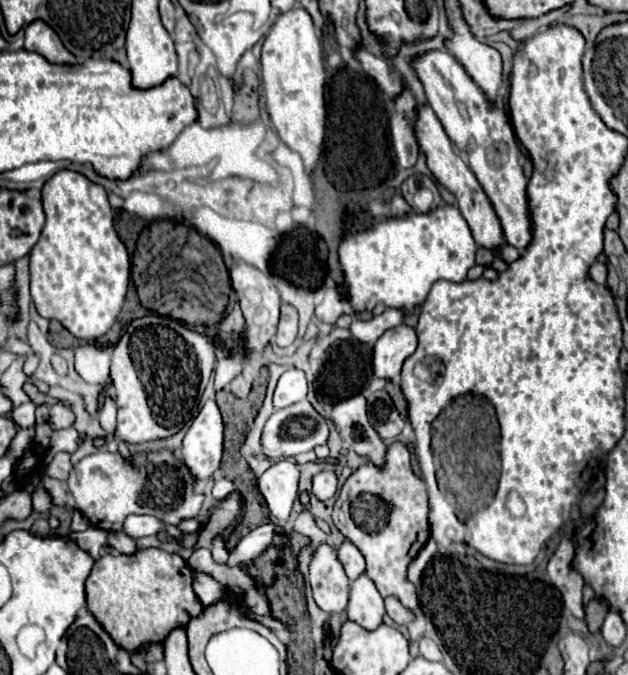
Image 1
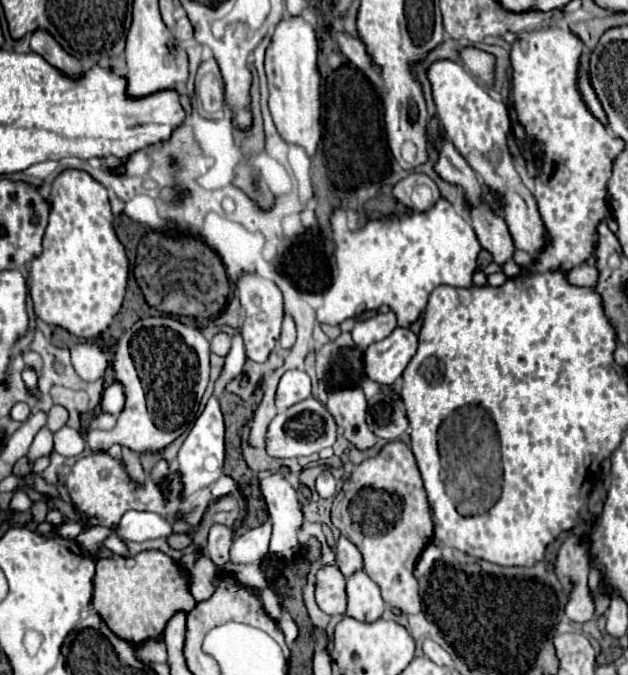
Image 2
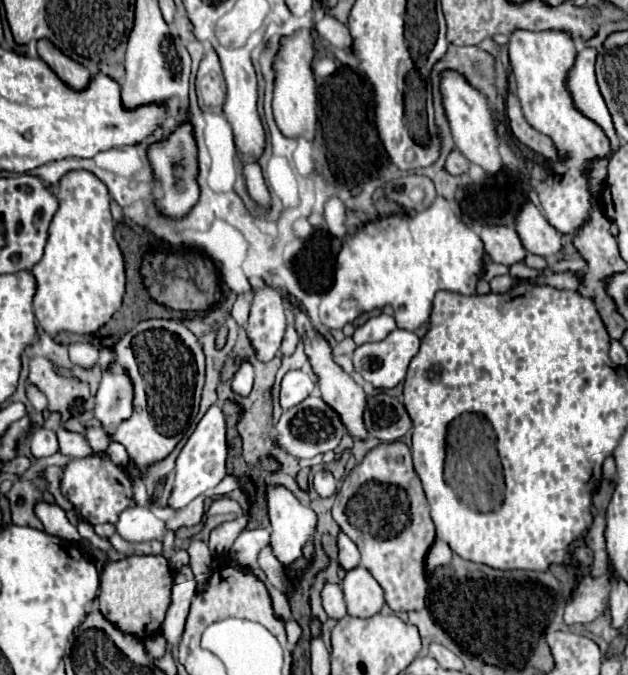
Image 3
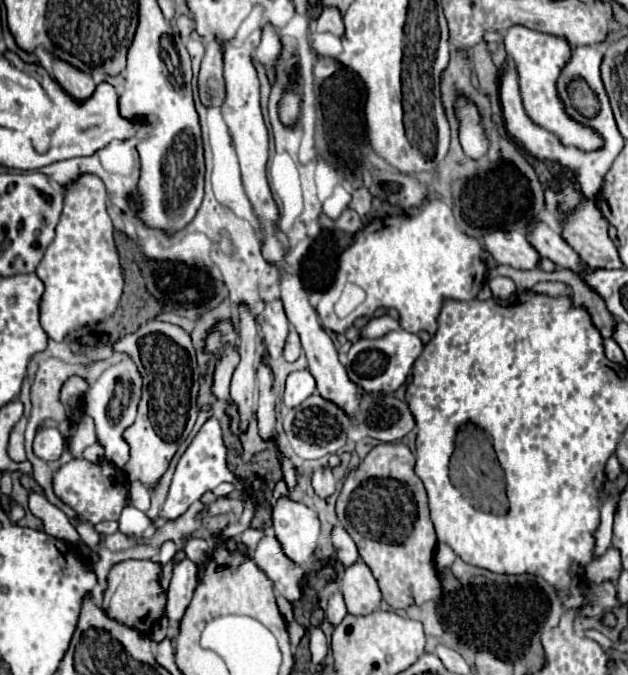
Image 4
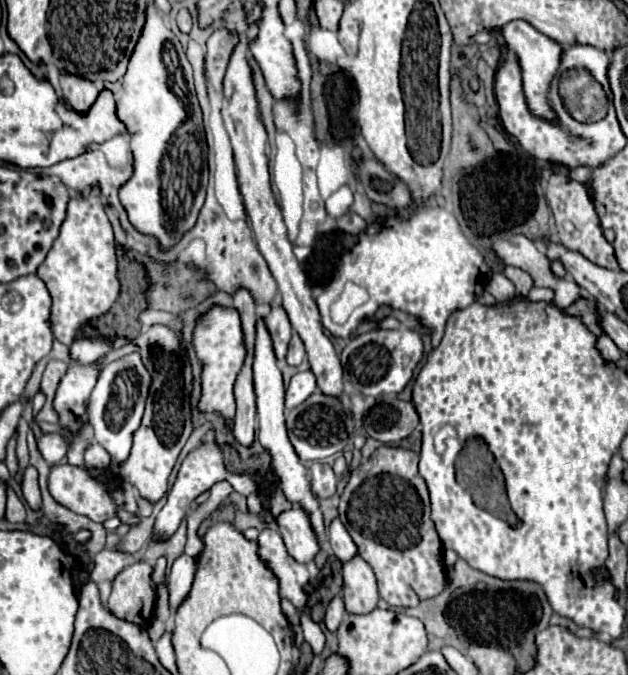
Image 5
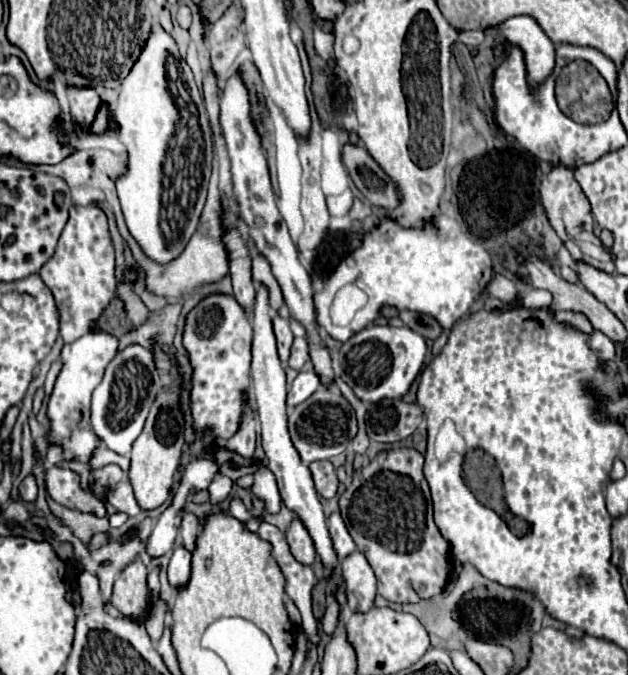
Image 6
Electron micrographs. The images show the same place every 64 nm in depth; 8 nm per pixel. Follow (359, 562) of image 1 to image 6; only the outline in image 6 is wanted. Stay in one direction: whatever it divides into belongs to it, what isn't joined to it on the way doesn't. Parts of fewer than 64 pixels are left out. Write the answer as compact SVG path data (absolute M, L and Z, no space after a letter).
M332 512L332 516L328 518L328 530L330 530L332 542L334 542L334 550L336 550L340 560L344 560L348 554L352 554L356 550L356 544L352 540L352 536L348 534L340 512Z

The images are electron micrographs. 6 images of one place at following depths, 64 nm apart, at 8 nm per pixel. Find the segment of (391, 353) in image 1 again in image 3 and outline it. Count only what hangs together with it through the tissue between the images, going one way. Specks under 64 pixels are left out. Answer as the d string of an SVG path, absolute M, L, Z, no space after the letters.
M396 328L394 332L390 332L380 342L368 342L368 344L358 346L354 350L354 356L352 356L352 366L374 388L388 390L388 388L394 388L396 384L400 384L404 380L404 376L408 372L408 364L416 356L418 350L420 350L420 338L414 332Z

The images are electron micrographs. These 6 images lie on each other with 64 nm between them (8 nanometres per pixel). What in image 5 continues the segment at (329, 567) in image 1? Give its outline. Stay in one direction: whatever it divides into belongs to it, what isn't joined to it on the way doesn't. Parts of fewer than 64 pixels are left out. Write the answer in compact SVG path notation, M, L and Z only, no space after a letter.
M334 598L328 608L326 608L326 618L324 618L324 624L330 632L336 632L336 628L340 626L342 622L342 614L344 614L344 602L340 598Z

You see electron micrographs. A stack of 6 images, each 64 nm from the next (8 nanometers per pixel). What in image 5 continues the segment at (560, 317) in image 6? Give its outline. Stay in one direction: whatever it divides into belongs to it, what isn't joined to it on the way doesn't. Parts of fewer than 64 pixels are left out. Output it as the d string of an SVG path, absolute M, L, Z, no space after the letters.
M582 298L582 300L578 300L572 308L564 310L564 312L566 312L568 316L578 316L594 336L600 336L600 334L604 334L604 332L600 332L602 328L600 328L600 324L598 324L598 318L596 318L594 310L596 310L596 302L594 302L592 298L586 298L586 300Z

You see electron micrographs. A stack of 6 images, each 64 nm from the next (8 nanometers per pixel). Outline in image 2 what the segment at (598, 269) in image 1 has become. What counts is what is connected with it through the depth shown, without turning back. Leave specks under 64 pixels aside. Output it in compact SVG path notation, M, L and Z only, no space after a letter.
M588 264L576 266L564 274L566 274L568 284L572 284L572 286L592 286L592 284L596 284L596 278L598 278L598 270Z

